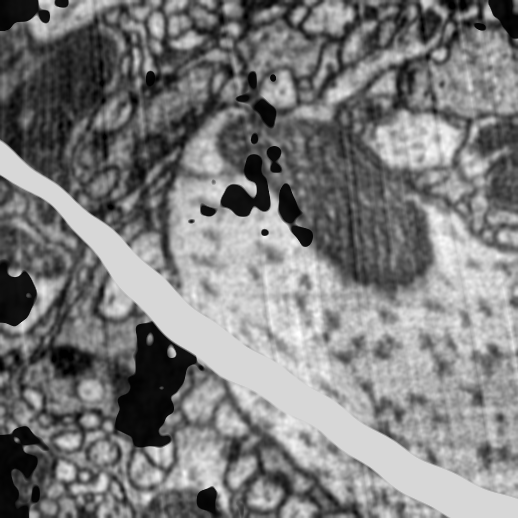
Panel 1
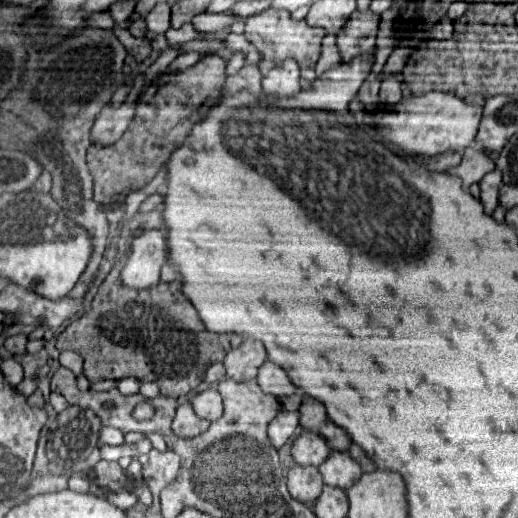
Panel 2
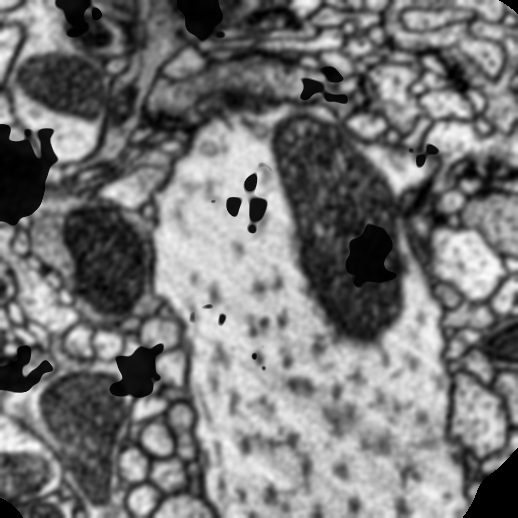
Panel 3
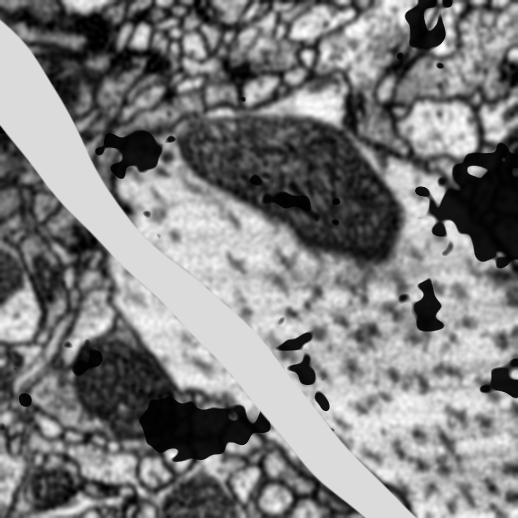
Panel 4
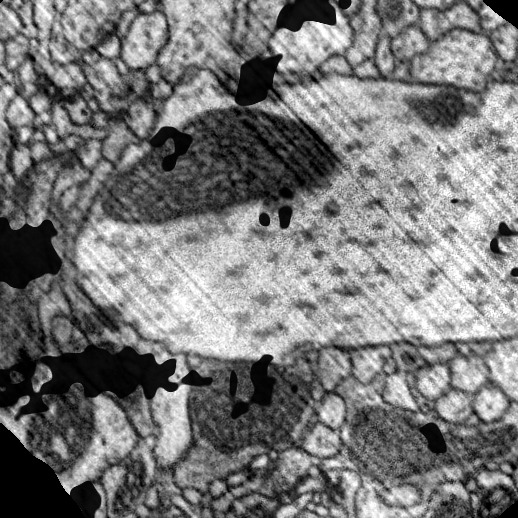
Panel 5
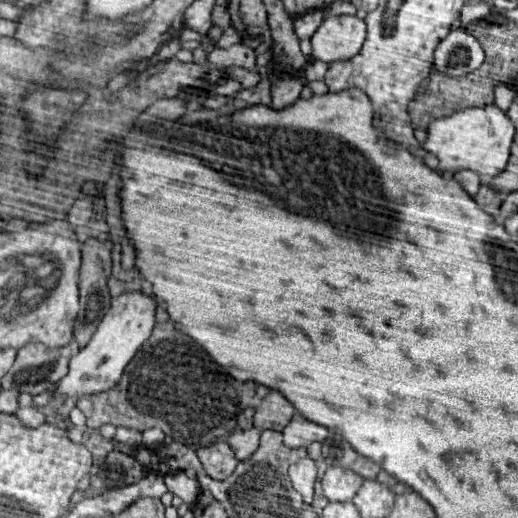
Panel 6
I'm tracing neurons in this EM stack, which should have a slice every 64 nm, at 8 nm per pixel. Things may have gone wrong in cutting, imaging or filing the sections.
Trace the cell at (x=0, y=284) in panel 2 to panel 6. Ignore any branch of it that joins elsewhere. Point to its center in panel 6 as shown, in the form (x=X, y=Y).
(x=0, y=363)

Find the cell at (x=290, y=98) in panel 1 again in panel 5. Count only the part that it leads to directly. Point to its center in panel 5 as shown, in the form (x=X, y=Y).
(x=140, y=118)

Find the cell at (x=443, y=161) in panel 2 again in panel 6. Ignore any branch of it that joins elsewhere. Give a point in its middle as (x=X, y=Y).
(x=470, y=181)

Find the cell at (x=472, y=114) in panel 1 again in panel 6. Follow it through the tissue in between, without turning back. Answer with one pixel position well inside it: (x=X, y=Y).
(x=509, y=49)

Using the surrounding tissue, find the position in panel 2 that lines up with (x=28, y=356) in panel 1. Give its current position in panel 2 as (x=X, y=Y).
(x=67, y=319)

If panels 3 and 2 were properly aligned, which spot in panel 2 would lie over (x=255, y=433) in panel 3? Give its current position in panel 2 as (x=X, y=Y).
(x=381, y=386)

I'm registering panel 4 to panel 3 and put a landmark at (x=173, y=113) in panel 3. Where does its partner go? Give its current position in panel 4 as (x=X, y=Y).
(x=81, y=233)

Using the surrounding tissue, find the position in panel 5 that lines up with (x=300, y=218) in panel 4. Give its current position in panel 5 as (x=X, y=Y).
(x=260, y=193)

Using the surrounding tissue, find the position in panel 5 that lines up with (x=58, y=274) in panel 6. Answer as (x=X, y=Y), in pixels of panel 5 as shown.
(x=82, y=401)

